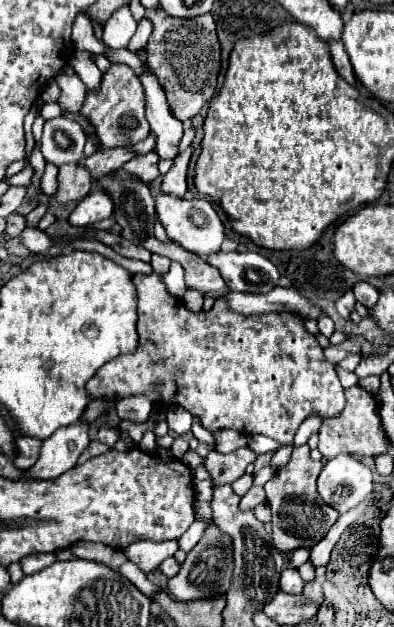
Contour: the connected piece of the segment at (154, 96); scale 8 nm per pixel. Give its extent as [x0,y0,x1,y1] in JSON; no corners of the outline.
[136,49,184,159]

